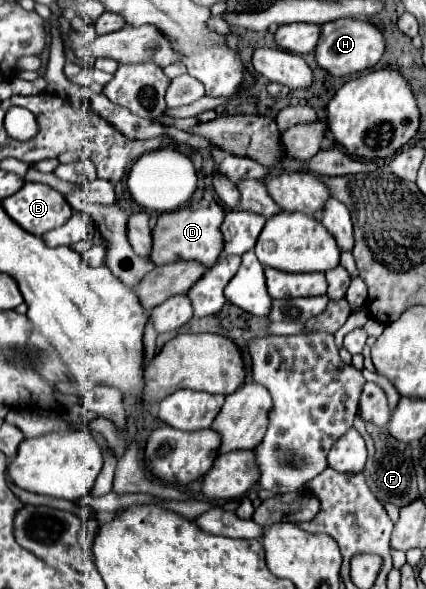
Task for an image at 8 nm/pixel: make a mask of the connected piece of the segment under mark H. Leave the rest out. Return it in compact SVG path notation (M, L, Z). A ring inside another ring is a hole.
M343 18L343 20L333 20L329 24L323 24L323 32L315 48L319 66L335 76L349 76L367 70L381 60L383 52L385 52L385 38L381 30L367 20L355 20L355 18Z

